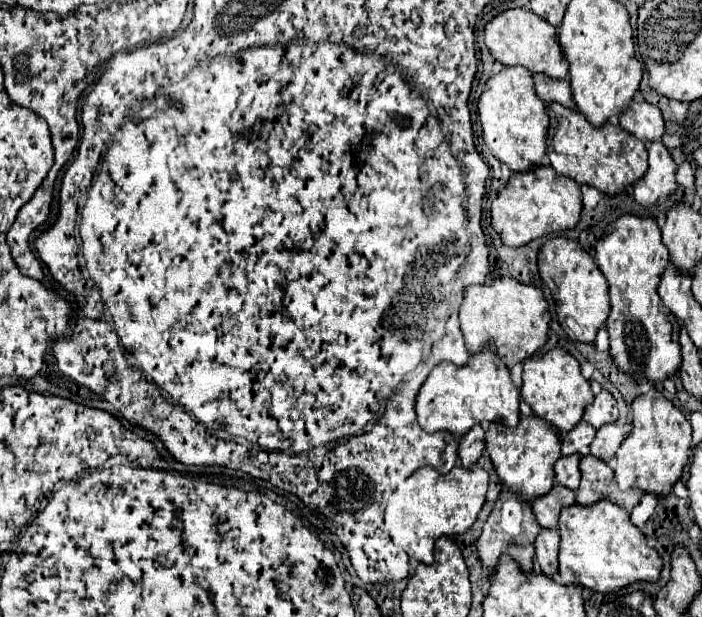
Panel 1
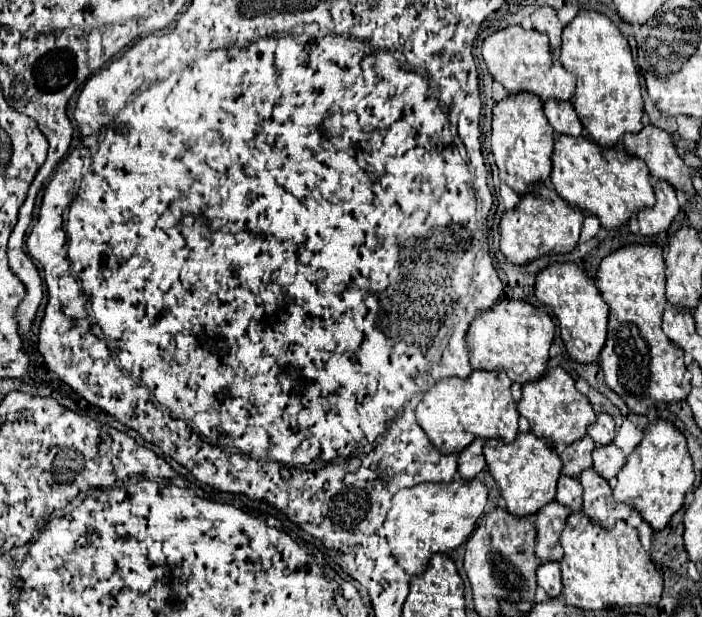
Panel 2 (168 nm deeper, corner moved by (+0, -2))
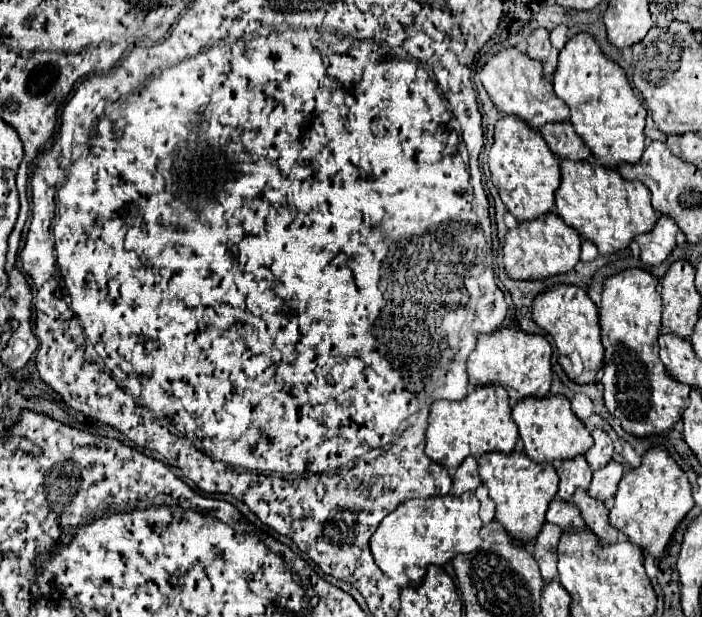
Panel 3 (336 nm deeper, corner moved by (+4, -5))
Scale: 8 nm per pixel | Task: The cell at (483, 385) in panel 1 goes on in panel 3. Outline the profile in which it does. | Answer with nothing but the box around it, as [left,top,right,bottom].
[425,386,517,468]

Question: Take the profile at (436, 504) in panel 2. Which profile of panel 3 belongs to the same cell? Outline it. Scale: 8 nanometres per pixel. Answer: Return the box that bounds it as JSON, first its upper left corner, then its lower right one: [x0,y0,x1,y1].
[369,494,481,588]

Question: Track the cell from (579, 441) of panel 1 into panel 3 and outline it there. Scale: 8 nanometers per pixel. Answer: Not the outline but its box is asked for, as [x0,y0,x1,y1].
[553,458,591,500]

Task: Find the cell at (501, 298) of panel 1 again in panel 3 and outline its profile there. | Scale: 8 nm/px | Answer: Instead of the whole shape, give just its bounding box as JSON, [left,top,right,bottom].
[467,328,551,400]

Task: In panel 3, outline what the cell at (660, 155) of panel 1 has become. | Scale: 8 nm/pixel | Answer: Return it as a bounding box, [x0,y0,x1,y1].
[637,216,679,266]

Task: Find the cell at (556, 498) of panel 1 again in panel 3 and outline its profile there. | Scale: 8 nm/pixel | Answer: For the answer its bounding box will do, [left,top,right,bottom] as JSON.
[533,524,563,584]

